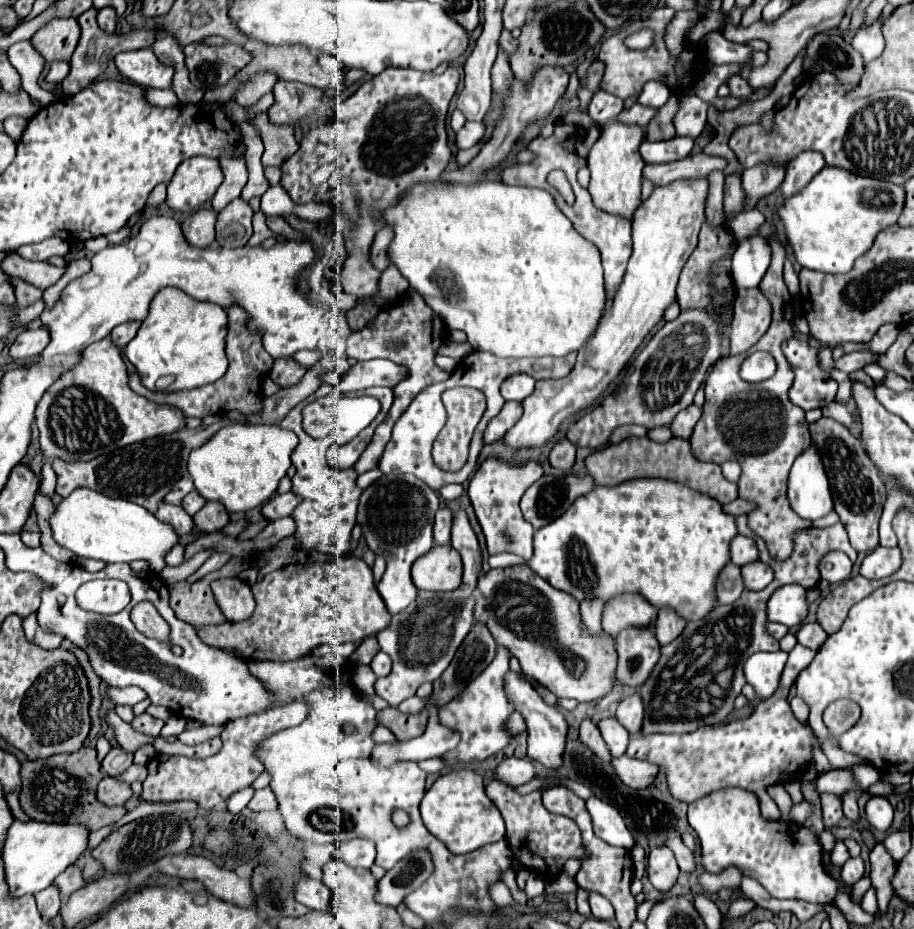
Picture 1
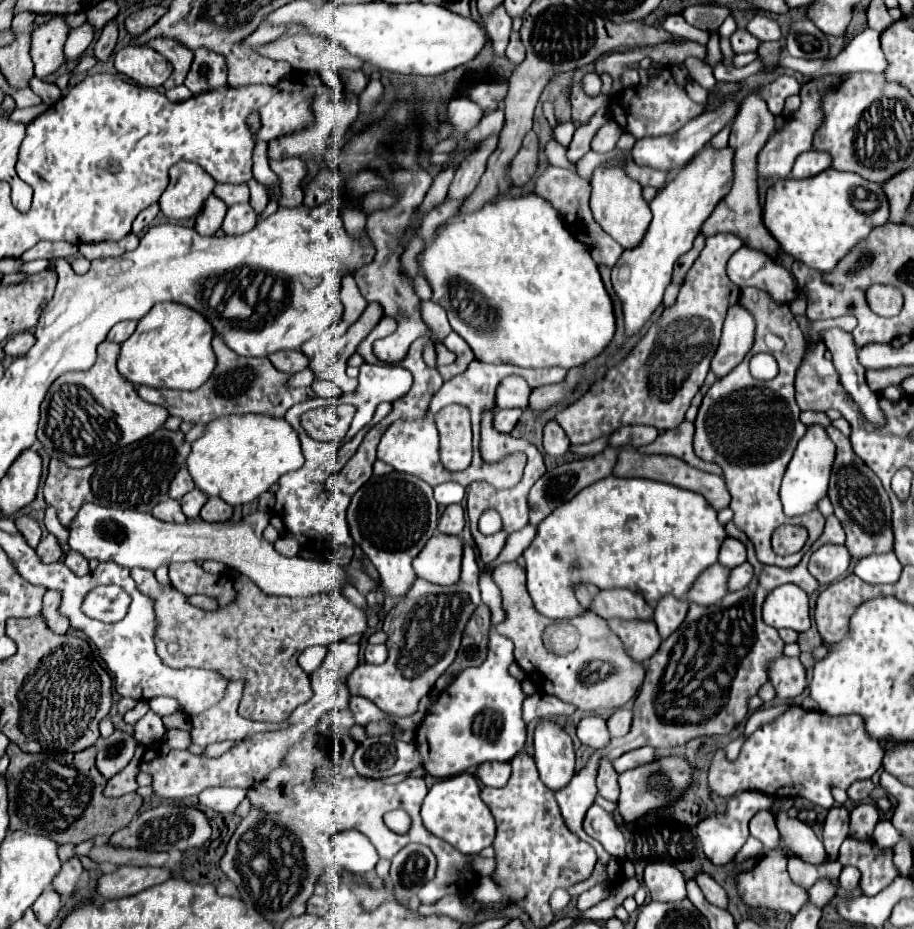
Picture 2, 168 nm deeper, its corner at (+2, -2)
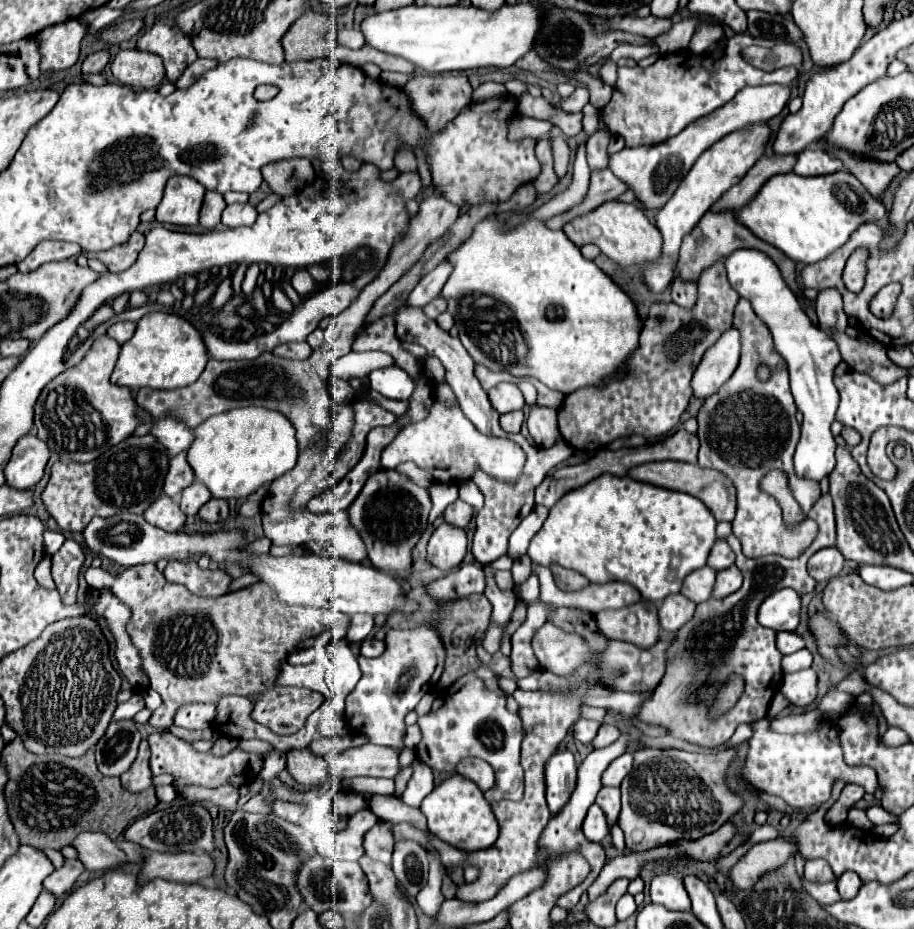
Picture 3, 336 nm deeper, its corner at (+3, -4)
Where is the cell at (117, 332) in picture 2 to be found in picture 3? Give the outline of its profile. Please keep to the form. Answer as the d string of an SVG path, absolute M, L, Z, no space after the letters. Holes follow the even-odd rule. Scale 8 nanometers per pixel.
M115 322L107 330L107 334L111 338L115 338L119 344L127 342L133 336L133 332L135 332L135 322Z

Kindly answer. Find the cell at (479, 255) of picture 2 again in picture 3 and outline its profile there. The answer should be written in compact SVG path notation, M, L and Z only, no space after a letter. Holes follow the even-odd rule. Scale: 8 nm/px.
M485 218L485 220L481 220L481 224L475 226L471 238L465 244L461 244L455 252L451 252L447 260L453 264L453 274L449 276L447 284L443 286L443 296L447 298L447 304L449 304L447 310L453 314L455 326L459 328L459 340L463 342L465 350L475 360L475 364L481 364L481 366L497 370L497 372L509 372L513 376L533 376L539 382L543 382L547 388L557 390L563 396L571 394L579 388L585 388L585 386L595 386L595 388L605 386L607 380L619 380L621 376L627 374L625 372L627 360L639 348L639 334L641 334L641 328L643 328L643 320L641 320L633 300L603 270L599 270L595 266L595 262L583 258L579 248L573 246L561 230L557 230L557 232L549 230L543 220L527 220L527 222L519 224L515 230L507 232L505 230L505 220ZM553 306L561 306L565 310L565 318L559 320L553 312Z

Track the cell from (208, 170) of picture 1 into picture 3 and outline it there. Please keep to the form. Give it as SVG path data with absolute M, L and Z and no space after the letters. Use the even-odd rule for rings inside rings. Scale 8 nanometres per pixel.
M173 176L165 186L165 196L157 206L157 222L175 226L195 226L203 204L205 188L189 176Z

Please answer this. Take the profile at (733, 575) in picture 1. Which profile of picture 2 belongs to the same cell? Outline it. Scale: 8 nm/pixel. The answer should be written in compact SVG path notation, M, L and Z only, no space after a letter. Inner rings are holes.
M722 564L710 566L706 572L698 576L694 586L690 588L688 600L700 606L718 604L728 594L728 576L730 576L730 568Z

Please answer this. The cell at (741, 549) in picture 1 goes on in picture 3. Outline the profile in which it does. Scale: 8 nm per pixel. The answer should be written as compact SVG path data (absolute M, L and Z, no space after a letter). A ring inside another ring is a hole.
M717 540L717 544L713 544L713 548L709 552L707 564L713 566L719 572L719 570L725 570L725 568L733 566L733 562L735 562L735 554L729 548L729 544L725 540Z

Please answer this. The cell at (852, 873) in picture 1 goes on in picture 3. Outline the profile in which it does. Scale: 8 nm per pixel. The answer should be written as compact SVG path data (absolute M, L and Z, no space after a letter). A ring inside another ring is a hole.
M845 872L837 878L837 890L841 894L841 900L851 900L853 896L857 896L861 886L863 886L863 882L855 872Z

